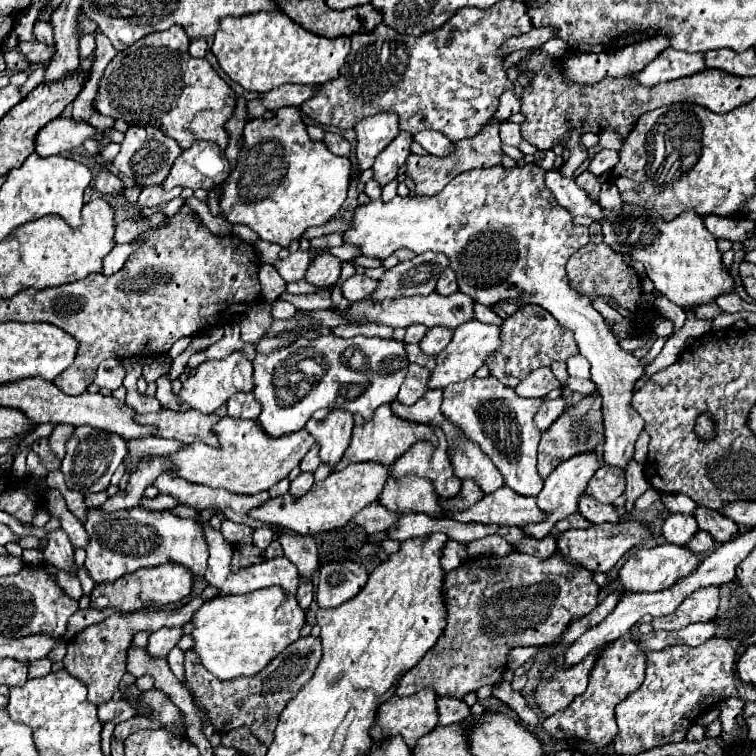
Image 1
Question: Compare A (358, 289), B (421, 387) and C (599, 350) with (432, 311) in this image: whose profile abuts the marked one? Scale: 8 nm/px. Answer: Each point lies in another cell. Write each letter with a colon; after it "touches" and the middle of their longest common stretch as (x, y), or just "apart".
A: touches (359, 300)
B: apart
C: touches (467, 295)

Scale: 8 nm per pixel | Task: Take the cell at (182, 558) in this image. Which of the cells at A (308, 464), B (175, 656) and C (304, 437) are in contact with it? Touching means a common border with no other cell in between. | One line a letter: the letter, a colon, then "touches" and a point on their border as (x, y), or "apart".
A: apart
B: apart
C: touches (114, 511)

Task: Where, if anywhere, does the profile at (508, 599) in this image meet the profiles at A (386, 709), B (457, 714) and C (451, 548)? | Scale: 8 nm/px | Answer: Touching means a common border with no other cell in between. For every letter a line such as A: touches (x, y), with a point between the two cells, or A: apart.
A: touches (418, 691)
B: touches (450, 696)
C: touches (456, 567)

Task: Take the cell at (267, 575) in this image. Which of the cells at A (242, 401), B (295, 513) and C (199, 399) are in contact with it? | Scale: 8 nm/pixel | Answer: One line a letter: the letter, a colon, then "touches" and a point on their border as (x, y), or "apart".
A: apart
B: apart
C: apart

